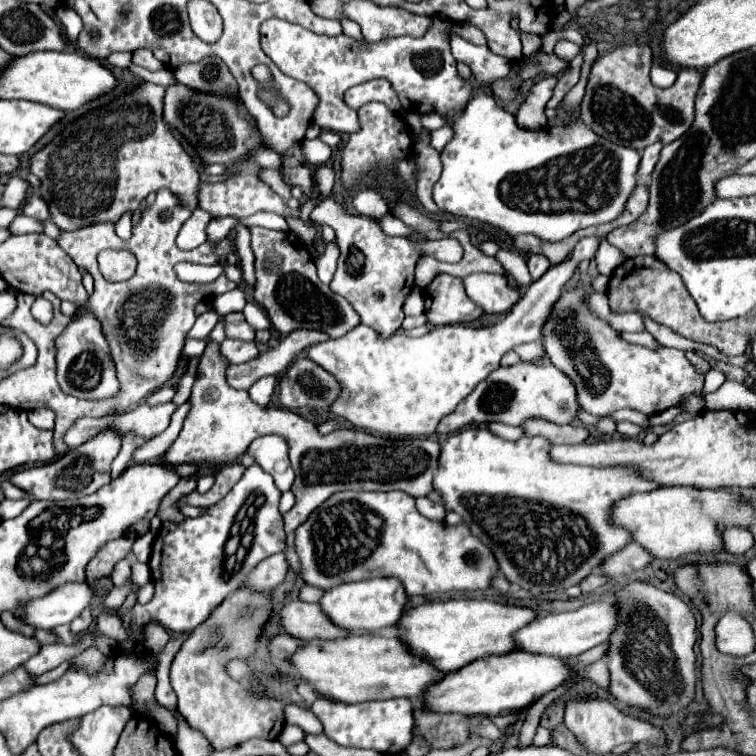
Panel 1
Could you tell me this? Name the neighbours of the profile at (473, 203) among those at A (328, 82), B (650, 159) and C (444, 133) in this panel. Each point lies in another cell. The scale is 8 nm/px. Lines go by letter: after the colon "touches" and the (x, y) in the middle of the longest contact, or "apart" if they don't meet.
A: touches (465, 105)
B: touches (638, 166)
C: touches (449, 139)

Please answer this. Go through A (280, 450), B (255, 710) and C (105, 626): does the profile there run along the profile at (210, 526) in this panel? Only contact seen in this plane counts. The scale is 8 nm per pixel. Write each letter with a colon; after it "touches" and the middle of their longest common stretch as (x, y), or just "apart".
A: touches (270, 475)
B: touches (214, 610)
C: touches (121, 621)

